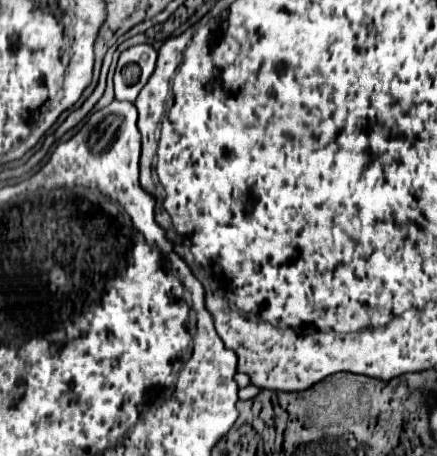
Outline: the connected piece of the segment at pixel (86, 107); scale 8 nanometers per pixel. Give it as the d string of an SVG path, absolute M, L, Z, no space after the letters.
M95 87L95 91L91 93L91 97L89 97L89 99L87 99L79 109L75 109L75 111L71 111L71 113L69 113L69 117L59 125L61 135L65 135L69 129L73 129L73 127L75 127L75 125L77 125L77 123L79 123L79 121L81 121L81 119L91 111L91 109L93 109L93 105L101 99L103 89L105 89L105 87Z

